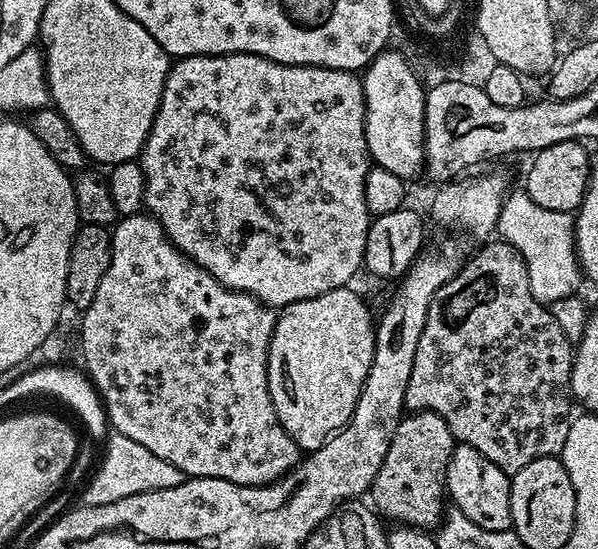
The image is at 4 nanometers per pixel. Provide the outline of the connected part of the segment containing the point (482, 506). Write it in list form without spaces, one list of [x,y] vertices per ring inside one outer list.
[[[455,445],[452,456],[448,460],[446,480],[444,483],[445,493],[452,501],[453,509],[464,512],[472,524],[480,524],[480,528],[488,528],[492,532],[511,529],[510,517],[510,480],[511,475],[506,474],[488,456],[484,456],[476,448]]]

